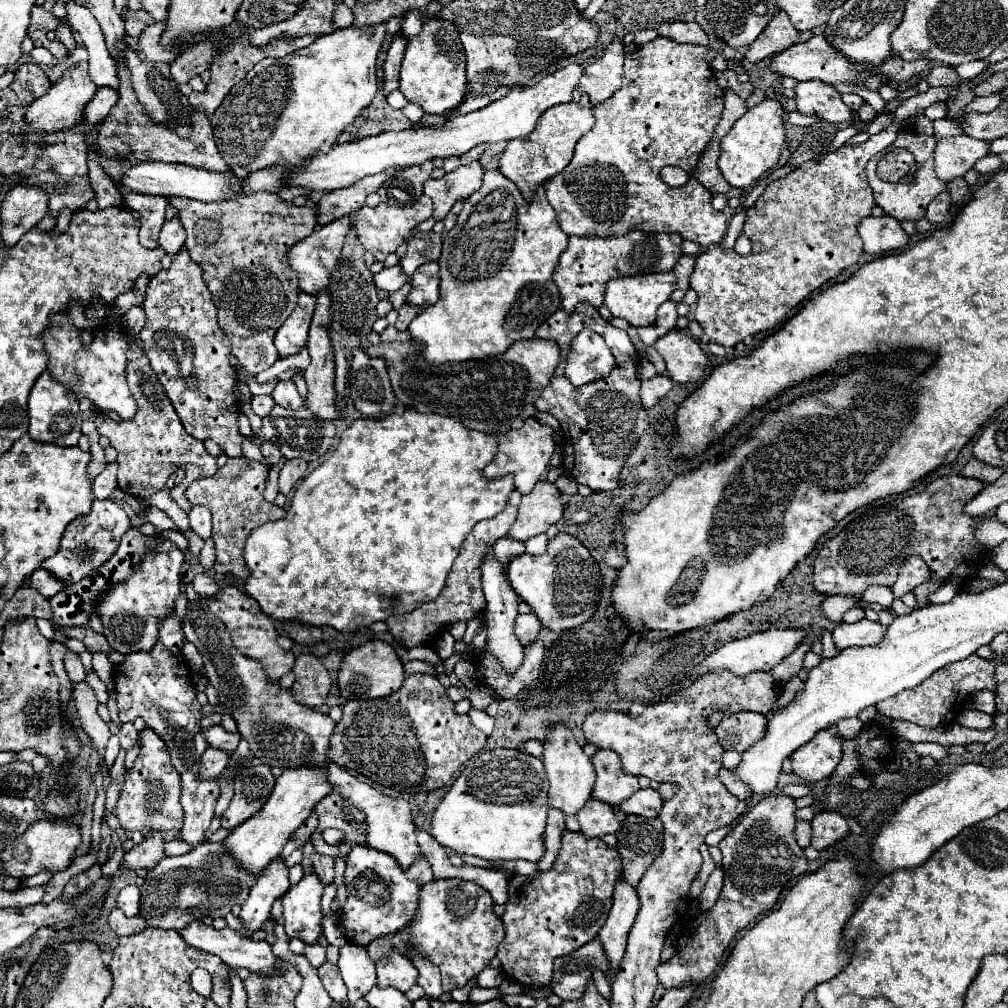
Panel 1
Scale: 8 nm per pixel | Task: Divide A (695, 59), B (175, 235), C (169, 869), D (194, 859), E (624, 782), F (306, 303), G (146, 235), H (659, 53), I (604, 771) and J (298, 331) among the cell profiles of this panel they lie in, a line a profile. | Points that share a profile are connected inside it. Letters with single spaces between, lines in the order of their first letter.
A H
B
C D
E I
F J
G

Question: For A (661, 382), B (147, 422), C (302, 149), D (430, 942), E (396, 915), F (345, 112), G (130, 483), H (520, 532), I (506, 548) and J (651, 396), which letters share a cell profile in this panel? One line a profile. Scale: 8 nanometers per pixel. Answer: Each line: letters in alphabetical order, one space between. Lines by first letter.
A J
B G
C F
D
E
H
I

